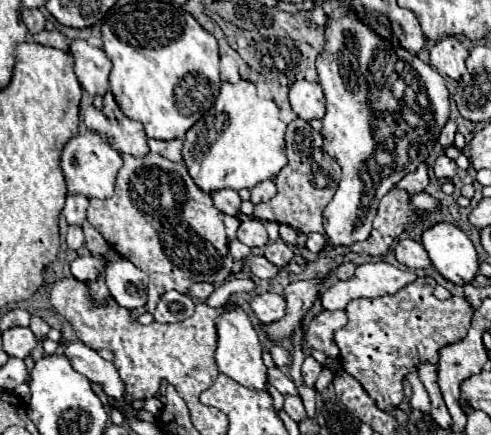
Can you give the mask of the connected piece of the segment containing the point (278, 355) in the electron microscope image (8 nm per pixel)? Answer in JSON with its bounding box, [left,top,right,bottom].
[271,345,291,367]

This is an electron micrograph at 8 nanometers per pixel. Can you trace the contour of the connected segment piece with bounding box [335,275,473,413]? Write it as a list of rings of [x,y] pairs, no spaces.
[[[421,275],[413,283],[407,283],[405,287],[401,287],[401,291],[397,291],[397,295],[383,295],[377,299],[353,299],[345,307],[349,321],[343,329],[339,329],[335,333],[335,341],[341,349],[341,367],[363,385],[367,395],[377,403],[377,407],[381,411],[391,413],[395,407],[401,405],[401,401],[405,397],[403,381],[409,373],[417,371],[419,363],[429,361],[429,363],[437,365],[439,349],[449,343],[457,343],[467,335],[471,315],[473,315],[471,305],[463,297],[449,297],[445,301],[439,301],[433,295],[435,285],[437,283],[433,277]]]

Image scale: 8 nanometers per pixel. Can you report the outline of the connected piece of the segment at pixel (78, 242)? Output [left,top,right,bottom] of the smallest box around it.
[65,227,85,251]

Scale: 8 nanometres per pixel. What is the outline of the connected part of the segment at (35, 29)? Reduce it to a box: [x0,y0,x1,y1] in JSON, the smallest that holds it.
[21,9,45,33]

